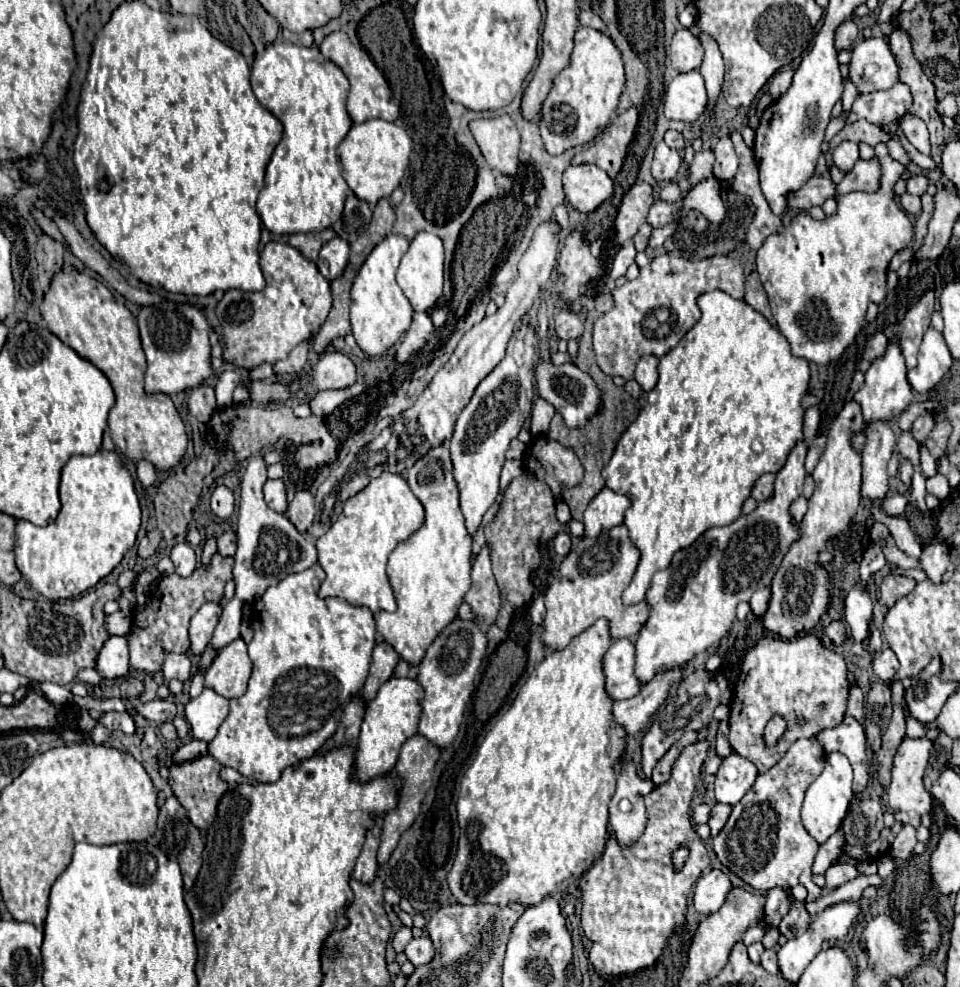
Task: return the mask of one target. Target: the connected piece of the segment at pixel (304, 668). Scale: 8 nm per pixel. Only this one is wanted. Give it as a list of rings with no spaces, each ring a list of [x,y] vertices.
[[[315,563],[307,571],[287,575],[287,579],[269,587],[253,605],[253,639],[249,643],[253,673],[249,687],[241,697],[231,699],[231,711],[221,723],[215,739],[209,743],[209,755],[213,755],[221,765],[233,767],[241,775],[259,783],[275,783],[285,767],[313,757],[335,733],[343,709],[355,695],[359,695],[369,673],[371,653],[377,643],[373,613],[367,607],[349,605],[339,597],[319,599],[317,591],[321,581],[323,569]]]

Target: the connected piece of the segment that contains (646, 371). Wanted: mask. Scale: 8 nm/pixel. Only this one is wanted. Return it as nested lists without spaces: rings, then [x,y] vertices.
[[[645,355],[637,363],[635,379],[643,387],[645,393],[649,393],[657,383],[657,365],[659,365],[659,357],[655,357],[655,355]]]

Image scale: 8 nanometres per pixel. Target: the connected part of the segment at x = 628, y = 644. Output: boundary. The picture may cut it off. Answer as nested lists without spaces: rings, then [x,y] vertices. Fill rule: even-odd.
[[[617,639],[603,659],[607,677],[607,693],[619,701],[635,697],[641,691],[639,679],[635,679],[635,645],[631,639]]]

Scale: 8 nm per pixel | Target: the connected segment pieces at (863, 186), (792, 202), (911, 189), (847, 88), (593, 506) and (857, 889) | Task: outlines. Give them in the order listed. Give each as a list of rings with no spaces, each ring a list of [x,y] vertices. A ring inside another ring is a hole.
[[[871,157],[867,161],[859,159],[859,163],[855,163],[855,167],[837,185],[837,195],[847,195],[851,191],[875,193],[879,189],[879,175],[881,167],[877,157]]]
[[[815,175],[805,183],[805,187],[789,197],[789,207],[795,211],[805,211],[809,207],[823,205],[831,197],[835,197],[835,183],[829,177]]]
[[[921,173],[921,175],[913,177],[911,181],[907,181],[907,193],[911,193],[911,195],[923,195],[927,191],[927,185],[929,185],[929,179]]]
[[[845,77],[845,79],[843,79],[843,97],[841,97],[841,101],[843,101],[843,109],[845,109],[845,111],[849,111],[851,103],[857,99],[857,95],[859,95],[857,87],[851,83],[849,77]]]
[[[603,487],[599,495],[589,503],[583,523],[585,523],[585,535],[597,537],[601,531],[609,531],[615,525],[623,523],[625,509],[631,505],[629,495],[611,491],[609,487]]]
[[[857,875],[857,877],[851,879],[849,883],[845,883],[845,885],[837,887],[837,889],[833,889],[833,891],[829,891],[827,895],[819,897],[817,901],[807,903],[807,911],[809,911],[811,915],[817,915],[817,913],[821,913],[823,909],[827,909],[827,907],[831,907],[831,905],[835,905],[835,903],[841,903],[841,901],[861,901],[861,893],[863,893],[863,889],[865,889],[867,885],[881,887],[881,883],[883,883],[883,879],[881,879],[879,875],[871,875],[871,877]]]

